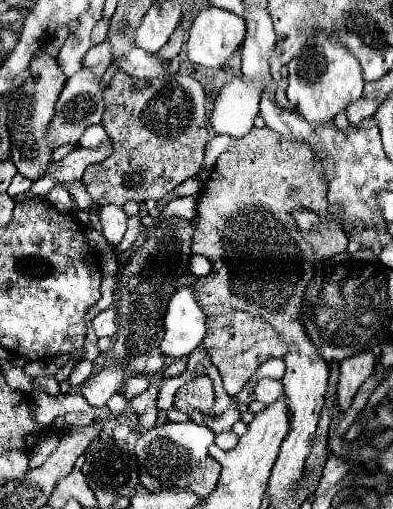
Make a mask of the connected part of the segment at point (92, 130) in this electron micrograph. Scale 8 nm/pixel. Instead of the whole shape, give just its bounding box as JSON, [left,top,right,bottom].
[79,125,109,149]

